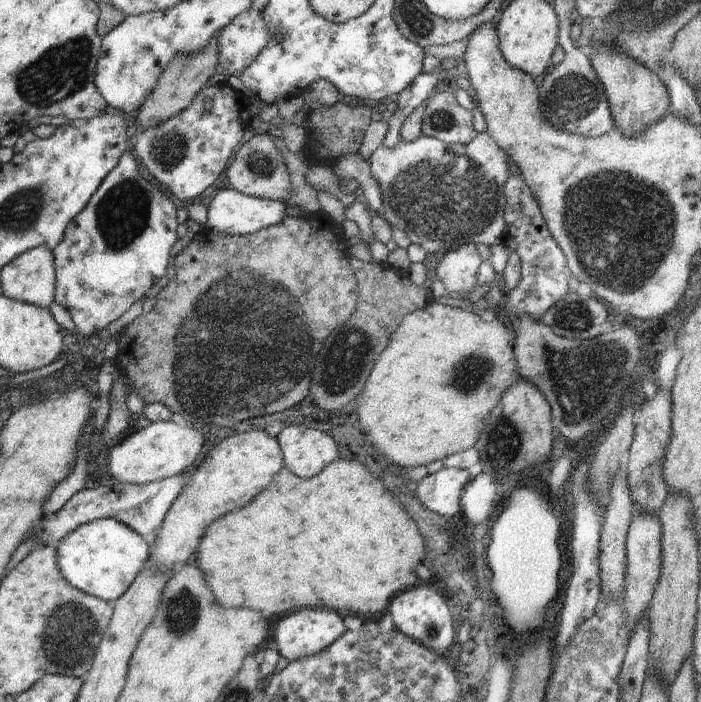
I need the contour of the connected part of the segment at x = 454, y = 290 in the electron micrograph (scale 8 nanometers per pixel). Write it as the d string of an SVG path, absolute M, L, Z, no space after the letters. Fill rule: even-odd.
M475 244L449 250L440 258L436 276L450 294L456 294L456 303L466 301L468 294L474 290L482 261Z

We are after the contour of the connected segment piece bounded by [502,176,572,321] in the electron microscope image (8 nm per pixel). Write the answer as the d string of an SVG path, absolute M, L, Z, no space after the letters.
M511 176L503 188L507 198L504 207L504 220L506 228L504 230L503 241L506 248L516 252L521 260L521 277L518 281L518 288L522 294L524 302L524 312L526 314L507 313L508 318L530 317L540 321L544 313L562 300L570 290L568 289L568 279L572 276L567 267L566 256L562 249L552 238L547 222L542 216L539 204L531 193L531 188L518 176Z

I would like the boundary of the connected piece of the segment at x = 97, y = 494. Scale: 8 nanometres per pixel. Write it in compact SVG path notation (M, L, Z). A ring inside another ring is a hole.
M180 473L141 485L122 482L106 485L100 481L90 484L89 487L74 494L58 512L38 519L24 534L23 542L34 540L37 543L36 548L56 546L79 526L84 525L87 520L96 519L116 519L128 525L144 539L155 537L172 503L190 480L187 475Z

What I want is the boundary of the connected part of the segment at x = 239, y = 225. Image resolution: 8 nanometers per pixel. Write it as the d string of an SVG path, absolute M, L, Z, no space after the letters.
M230 186L214 196L207 208L206 228L215 235L249 235L260 229L281 223L286 216L286 206L280 201L259 199L239 193Z

